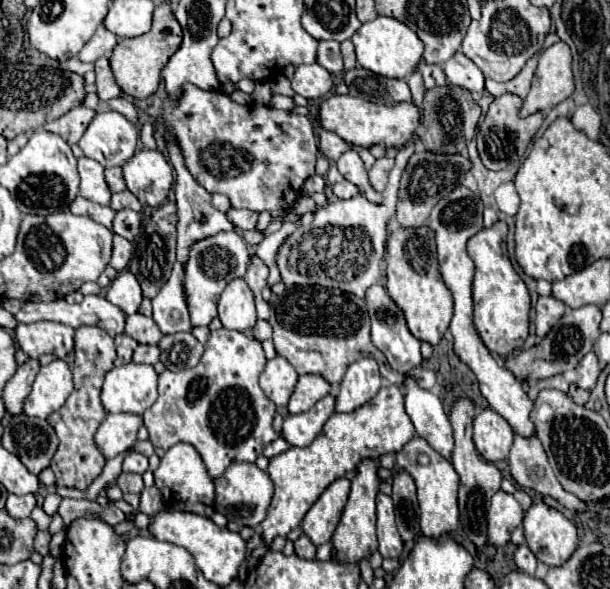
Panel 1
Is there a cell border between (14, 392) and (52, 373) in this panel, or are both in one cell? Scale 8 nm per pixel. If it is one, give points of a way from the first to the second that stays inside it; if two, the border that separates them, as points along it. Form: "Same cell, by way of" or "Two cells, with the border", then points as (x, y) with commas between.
Two cells, with the border (23, 413), (23, 402), (31, 393), (33, 382), (41, 366)

